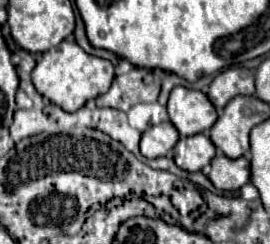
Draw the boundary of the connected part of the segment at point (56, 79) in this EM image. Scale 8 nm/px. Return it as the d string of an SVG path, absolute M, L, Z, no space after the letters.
M74 37L61 41L57 47L51 47L49 51L45 51L39 61L37 67L33 69L33 85L35 89L47 97L51 103L59 105L65 111L77 111L79 107L83 107L89 99L95 99L99 95L103 95L111 83L113 83L113 65L105 59L87 55L79 45L77 45Z

